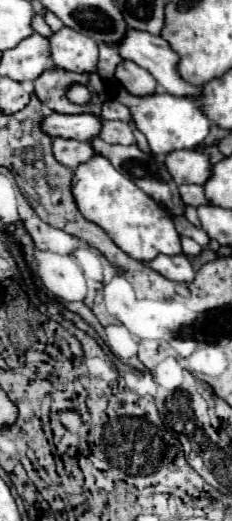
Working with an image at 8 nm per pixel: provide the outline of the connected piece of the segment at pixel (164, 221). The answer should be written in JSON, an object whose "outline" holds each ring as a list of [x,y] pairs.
{"outline":[[[95,155],[89,163],[83,163],[75,169],[73,175],[73,197],[79,205],[79,211],[99,227],[107,231],[107,235],[133,259],[151,261],[159,253],[163,255],[179,255],[181,245],[183,253],[189,257],[197,257],[201,253],[201,245],[191,237],[179,237],[173,217],[155,203],[143,189],[139,189],[131,179],[125,179],[103,155]]]}

